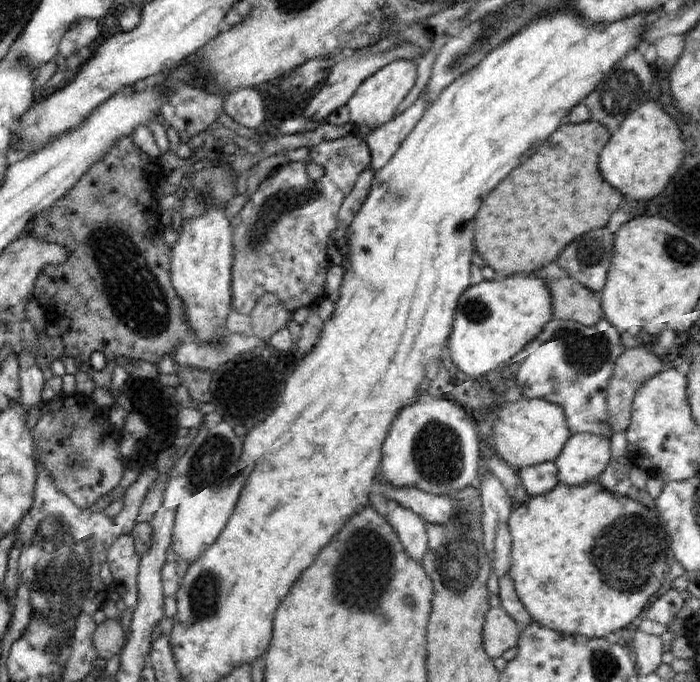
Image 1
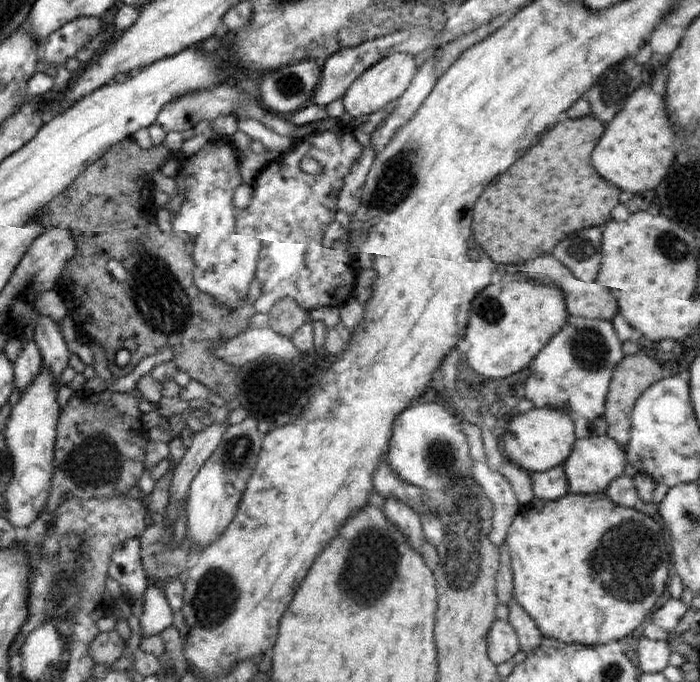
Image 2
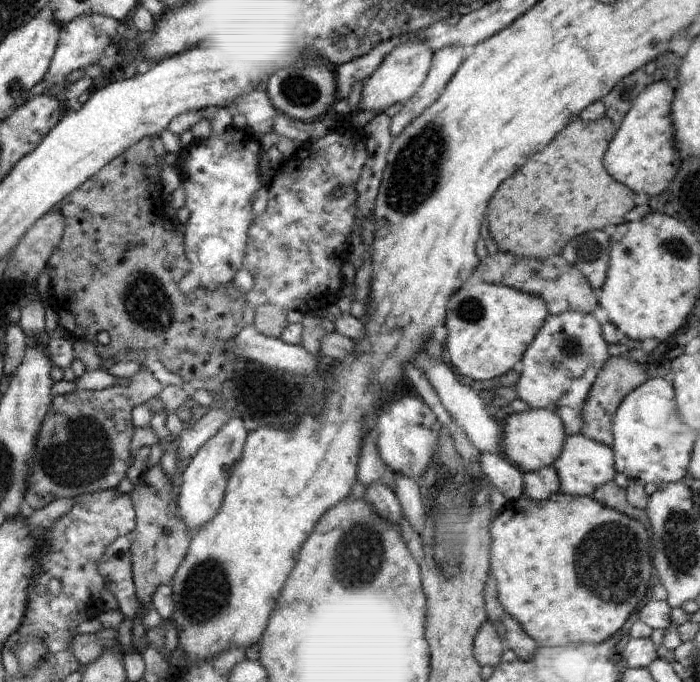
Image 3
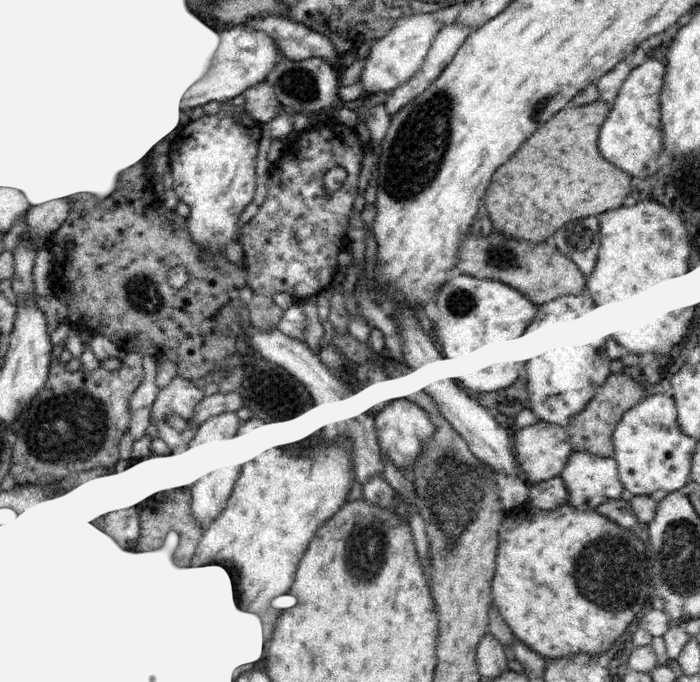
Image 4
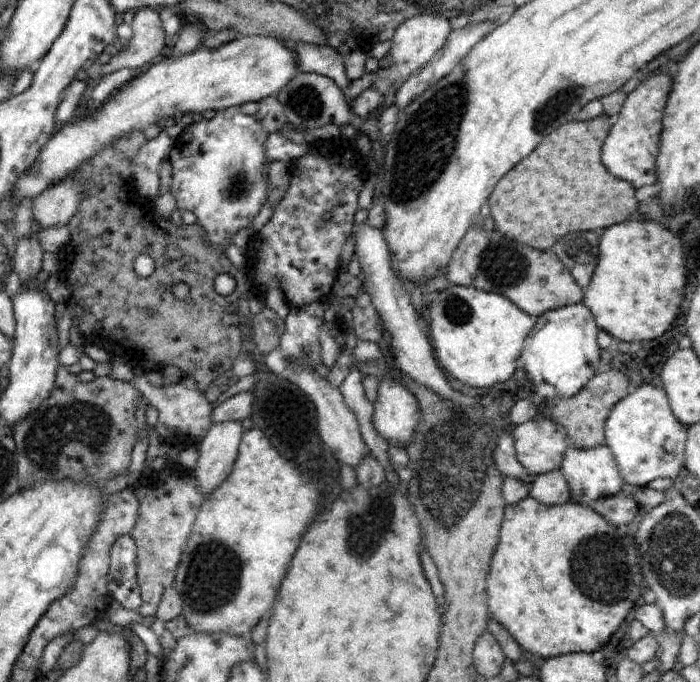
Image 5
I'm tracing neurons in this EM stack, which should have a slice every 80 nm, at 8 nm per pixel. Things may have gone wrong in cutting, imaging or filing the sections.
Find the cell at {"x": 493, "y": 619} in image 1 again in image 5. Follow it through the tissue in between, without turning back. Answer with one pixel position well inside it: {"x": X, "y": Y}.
{"x": 488, "y": 657}

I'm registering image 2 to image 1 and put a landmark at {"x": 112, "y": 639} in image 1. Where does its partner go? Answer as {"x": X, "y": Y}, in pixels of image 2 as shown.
{"x": 116, "y": 644}

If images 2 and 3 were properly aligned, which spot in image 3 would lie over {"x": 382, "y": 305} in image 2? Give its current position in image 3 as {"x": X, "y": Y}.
{"x": 369, "y": 304}

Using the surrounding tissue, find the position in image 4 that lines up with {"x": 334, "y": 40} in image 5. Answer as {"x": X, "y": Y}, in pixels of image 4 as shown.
{"x": 330, "y": 29}

